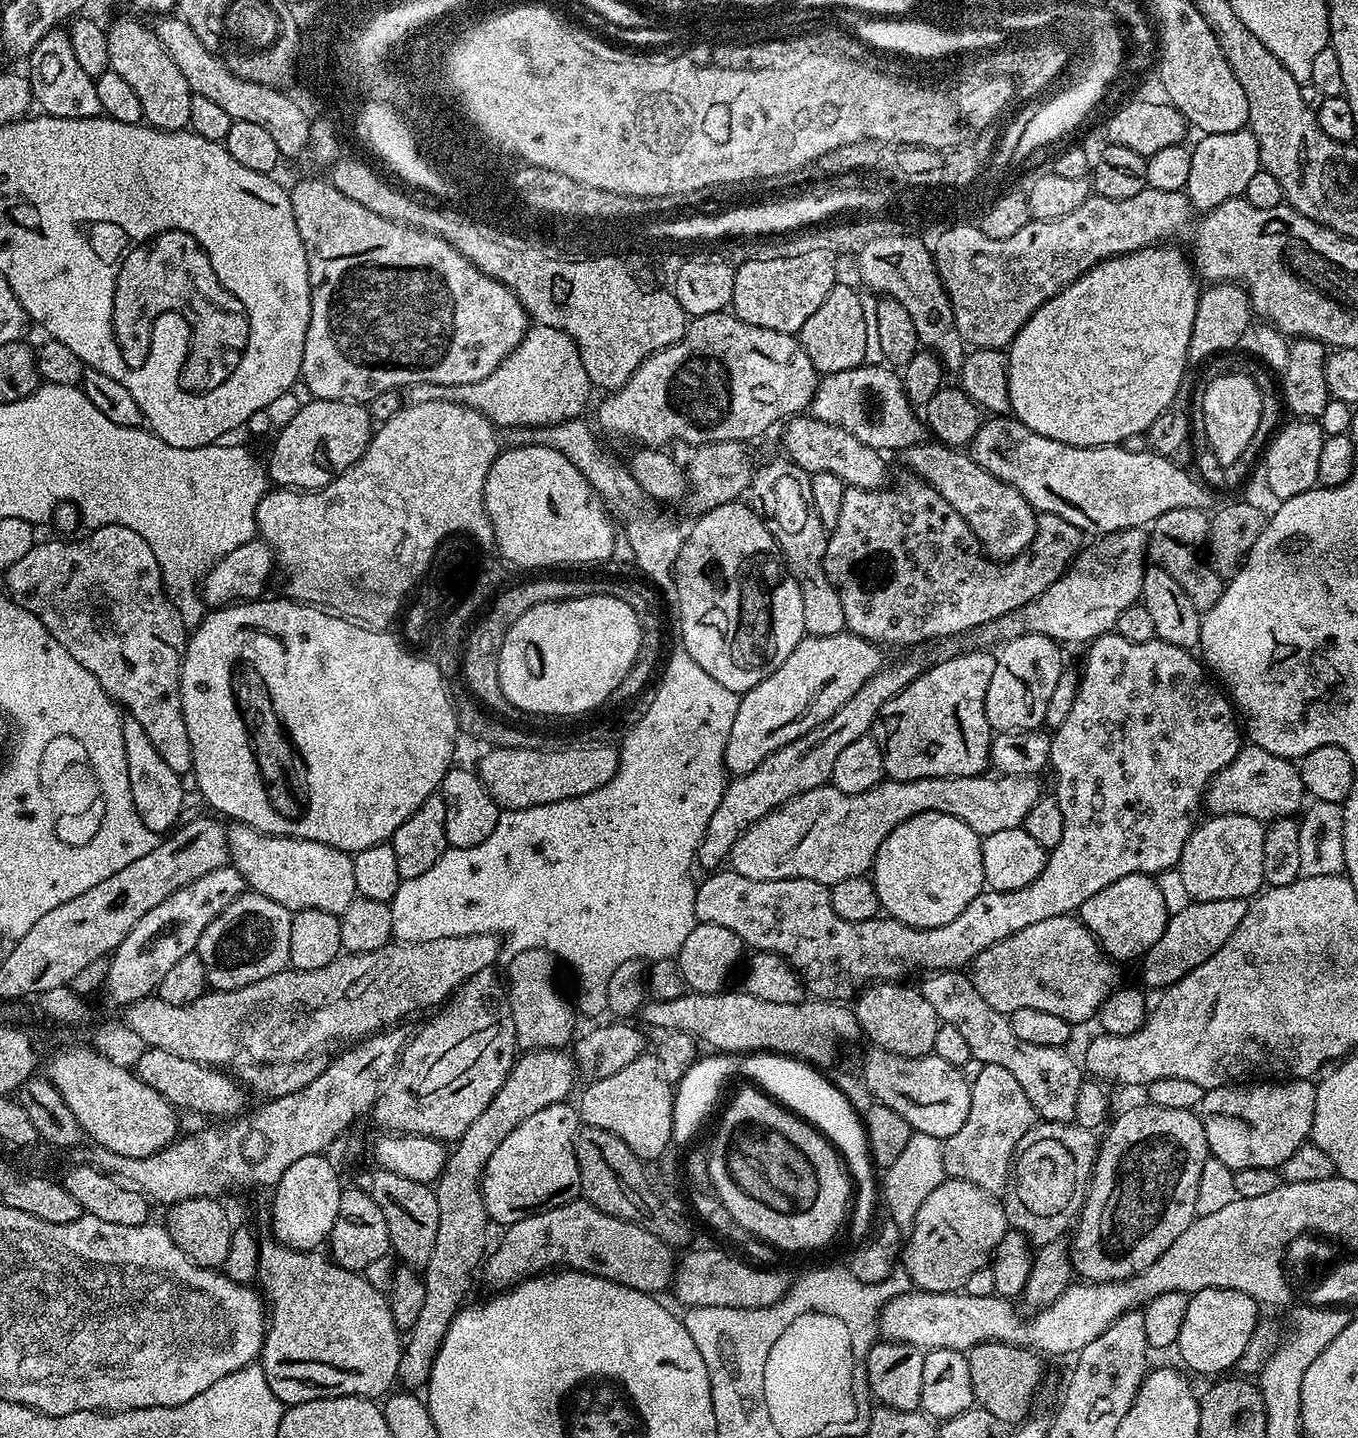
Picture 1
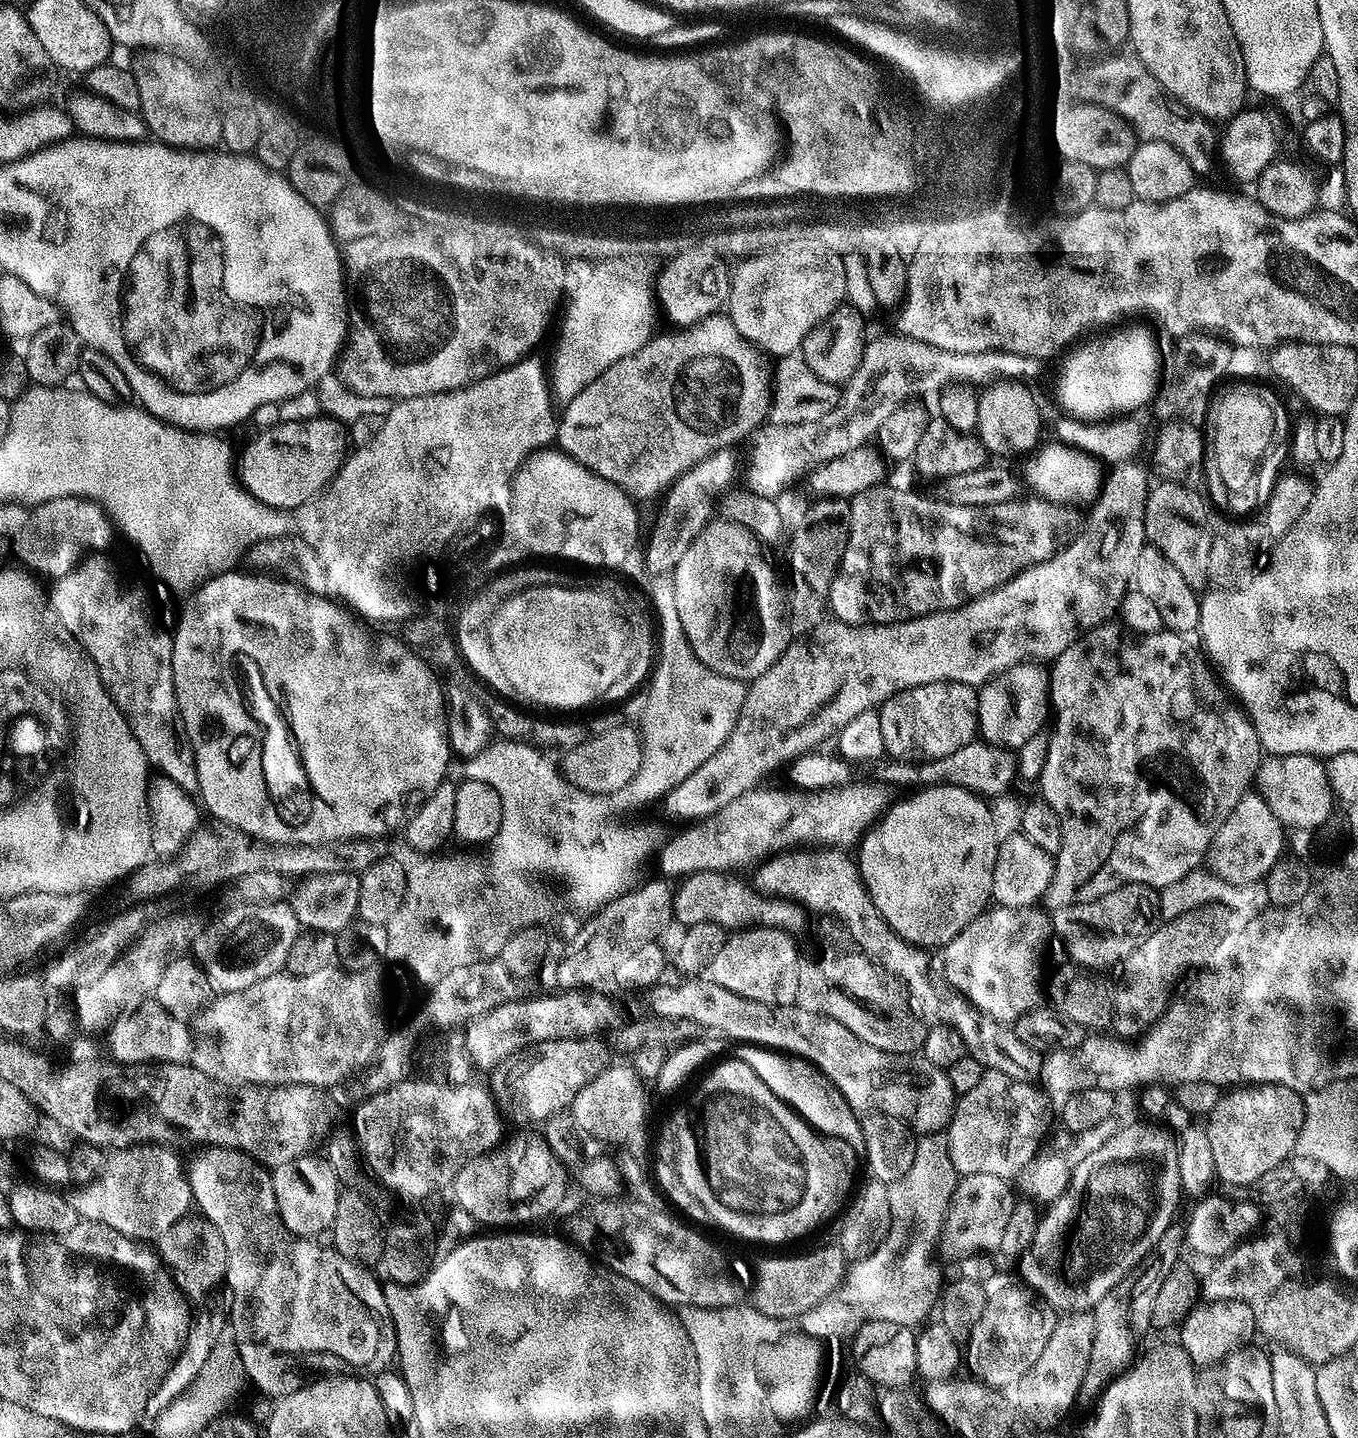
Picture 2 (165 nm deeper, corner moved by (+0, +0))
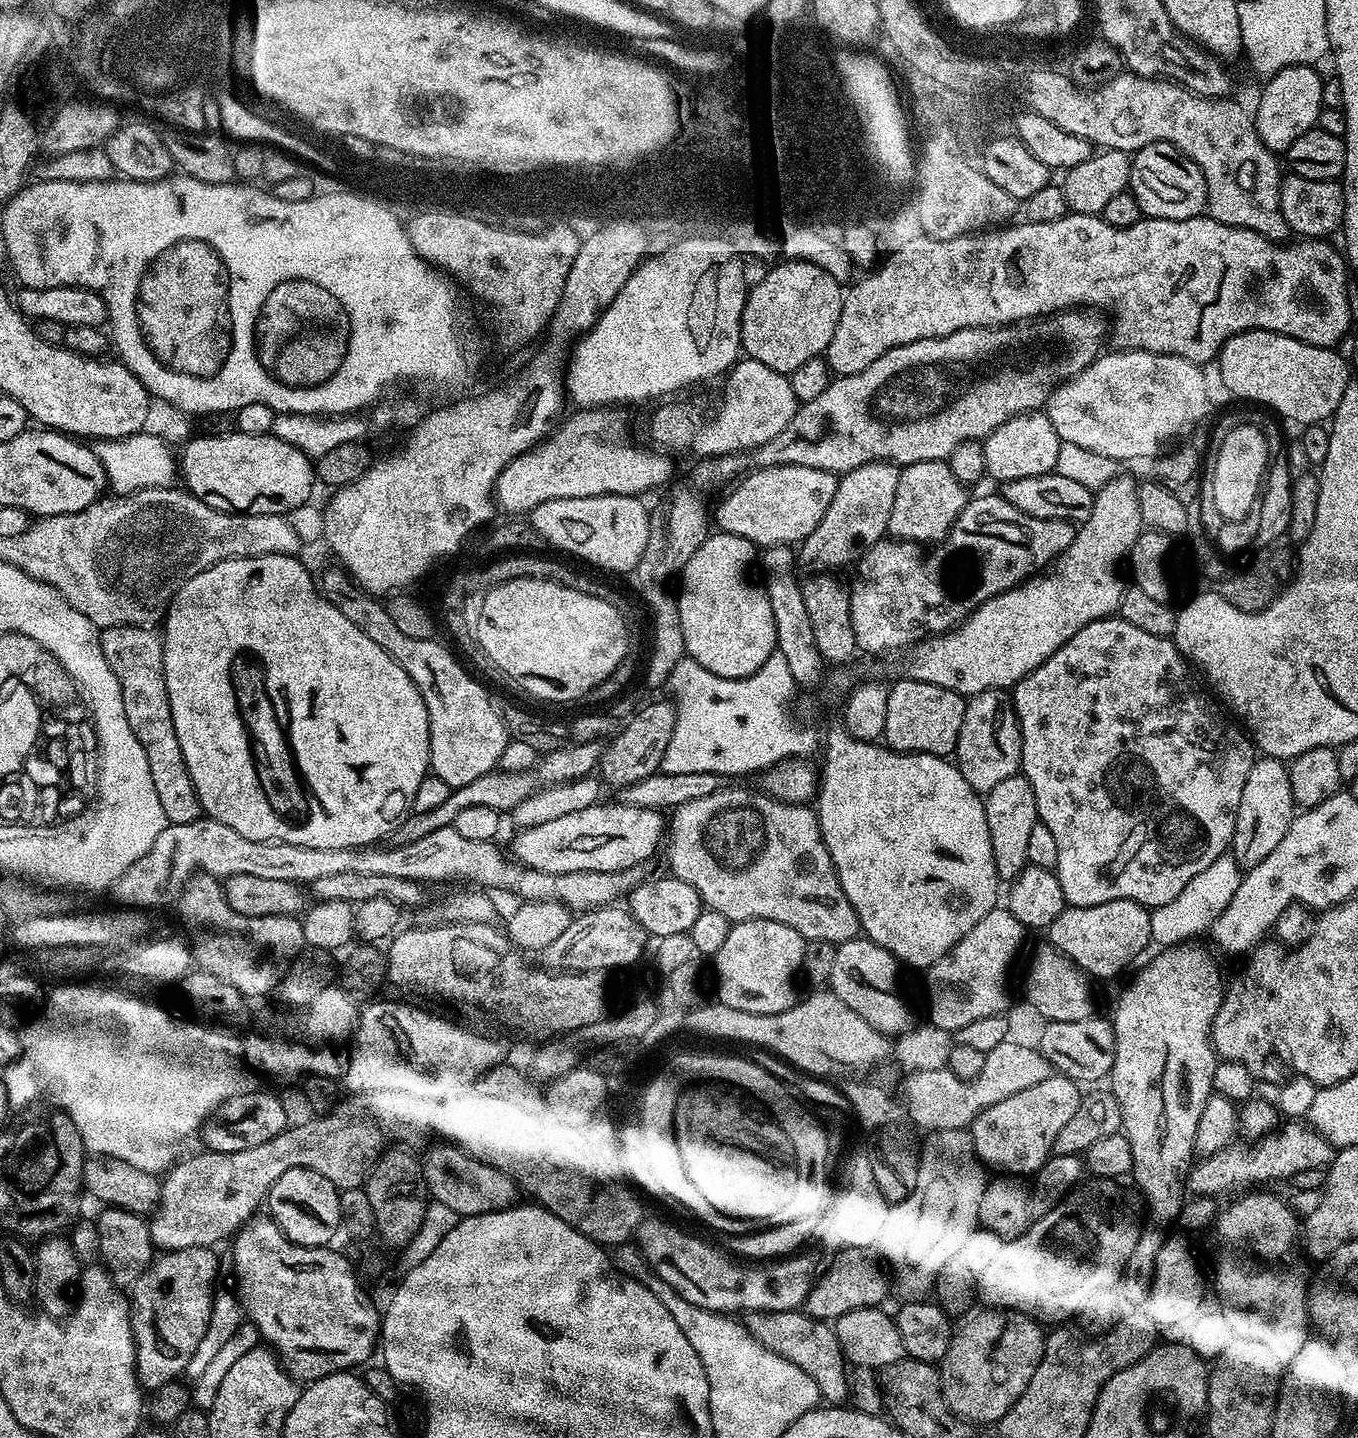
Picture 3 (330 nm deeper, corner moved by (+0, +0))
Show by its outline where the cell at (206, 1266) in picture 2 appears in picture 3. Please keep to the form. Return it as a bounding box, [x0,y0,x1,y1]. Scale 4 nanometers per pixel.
[130,1246,220,1390]

